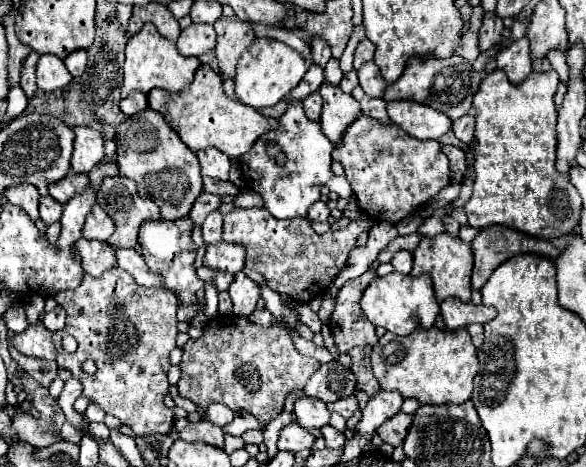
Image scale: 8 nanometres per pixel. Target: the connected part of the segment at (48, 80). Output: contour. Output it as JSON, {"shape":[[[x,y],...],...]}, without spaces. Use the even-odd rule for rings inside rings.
{"shape":[[[41,55],[37,61],[37,87],[41,91],[63,89],[71,81],[71,73],[57,55]]]}

